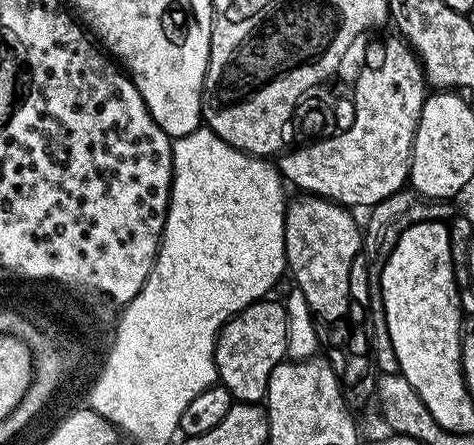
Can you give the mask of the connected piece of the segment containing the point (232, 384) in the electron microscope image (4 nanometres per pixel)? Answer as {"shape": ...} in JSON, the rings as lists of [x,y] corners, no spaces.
{"shape":[[[256,300],[224,324],[215,340],[215,373],[237,402],[262,403],[273,368],[287,352],[287,308],[282,301]]]}

